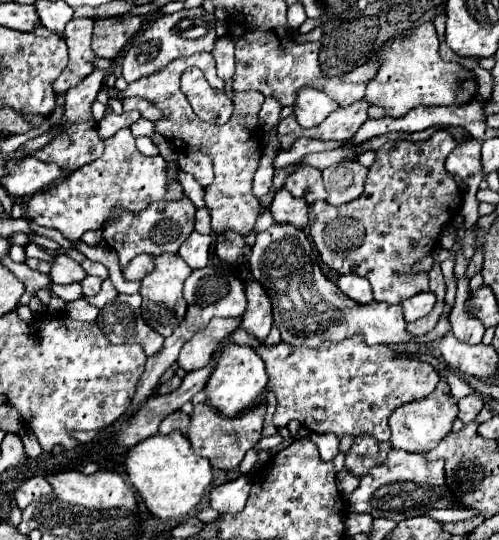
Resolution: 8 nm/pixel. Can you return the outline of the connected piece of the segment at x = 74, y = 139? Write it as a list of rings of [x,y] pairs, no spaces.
[[[96,69],[94,73],[90,73],[84,81],[80,81],[74,91],[66,91],[64,95],[64,115],[60,117],[58,123],[54,123],[54,127],[60,127],[60,131],[56,131],[56,139],[52,139],[52,143],[44,145],[40,151],[32,151],[32,157],[44,161],[44,163],[56,163],[58,167],[62,167],[64,173],[72,173],[92,161],[96,161],[102,151],[104,151],[104,143],[96,133],[96,121],[92,117],[92,103],[96,99],[96,93],[102,87],[102,79],[104,79],[106,71]]]

